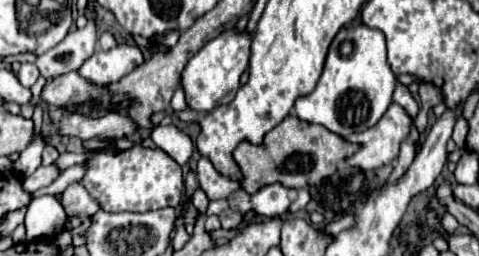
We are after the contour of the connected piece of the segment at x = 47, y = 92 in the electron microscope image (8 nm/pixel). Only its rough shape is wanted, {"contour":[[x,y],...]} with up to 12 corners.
{"contour":[[77,71],[45,83],[41,101],[49,105],[87,103],[107,91],[89,85]]}

